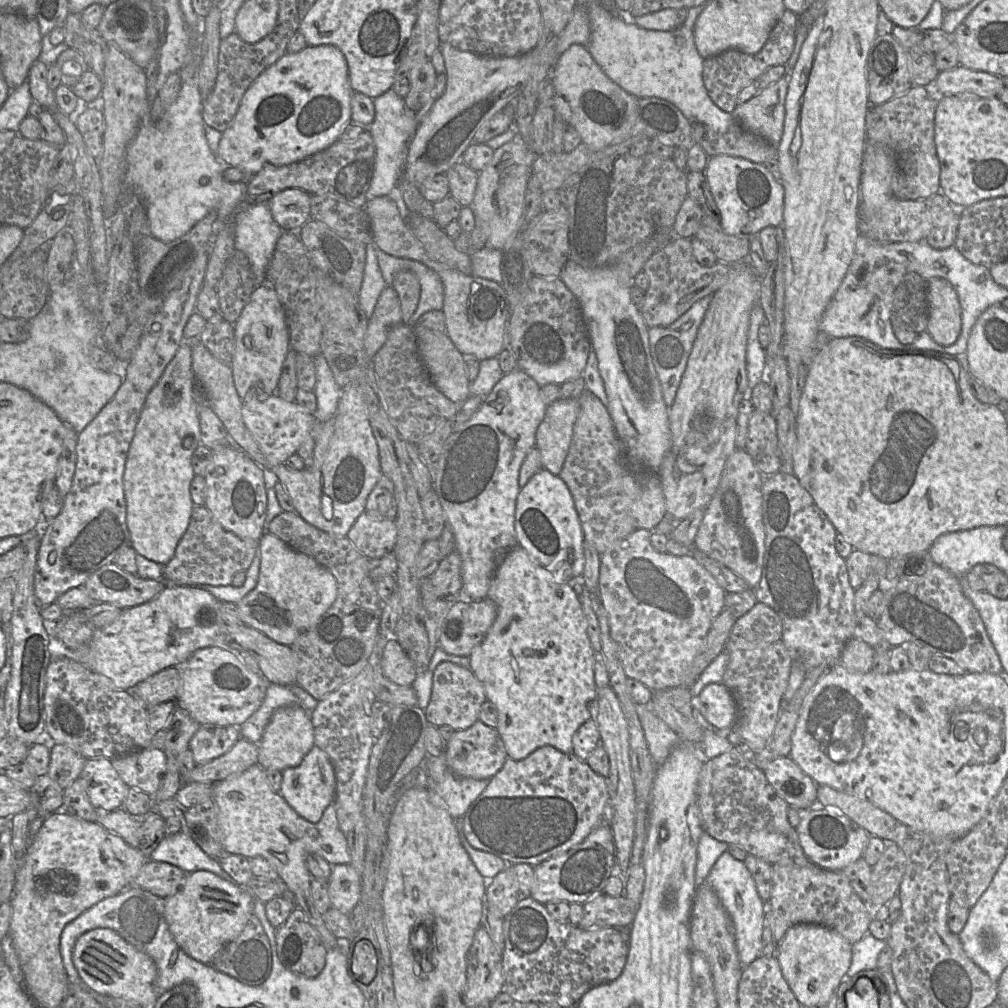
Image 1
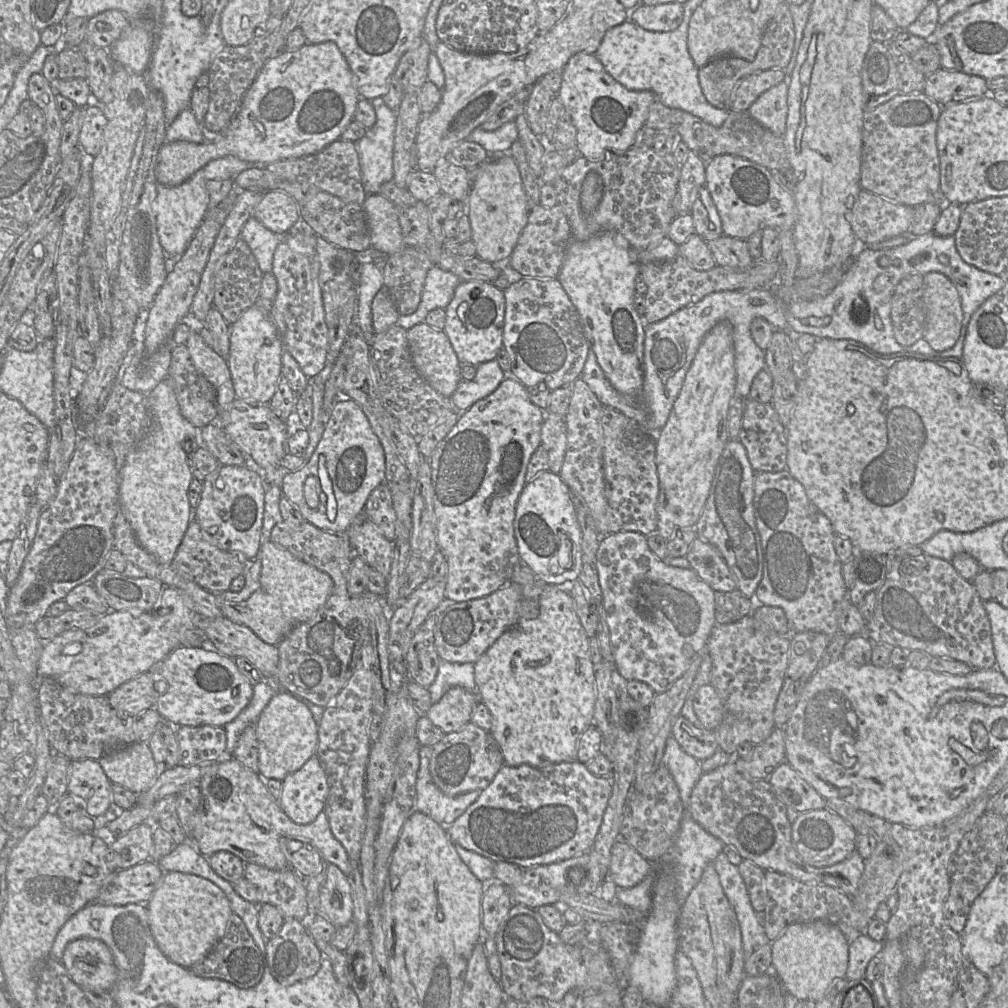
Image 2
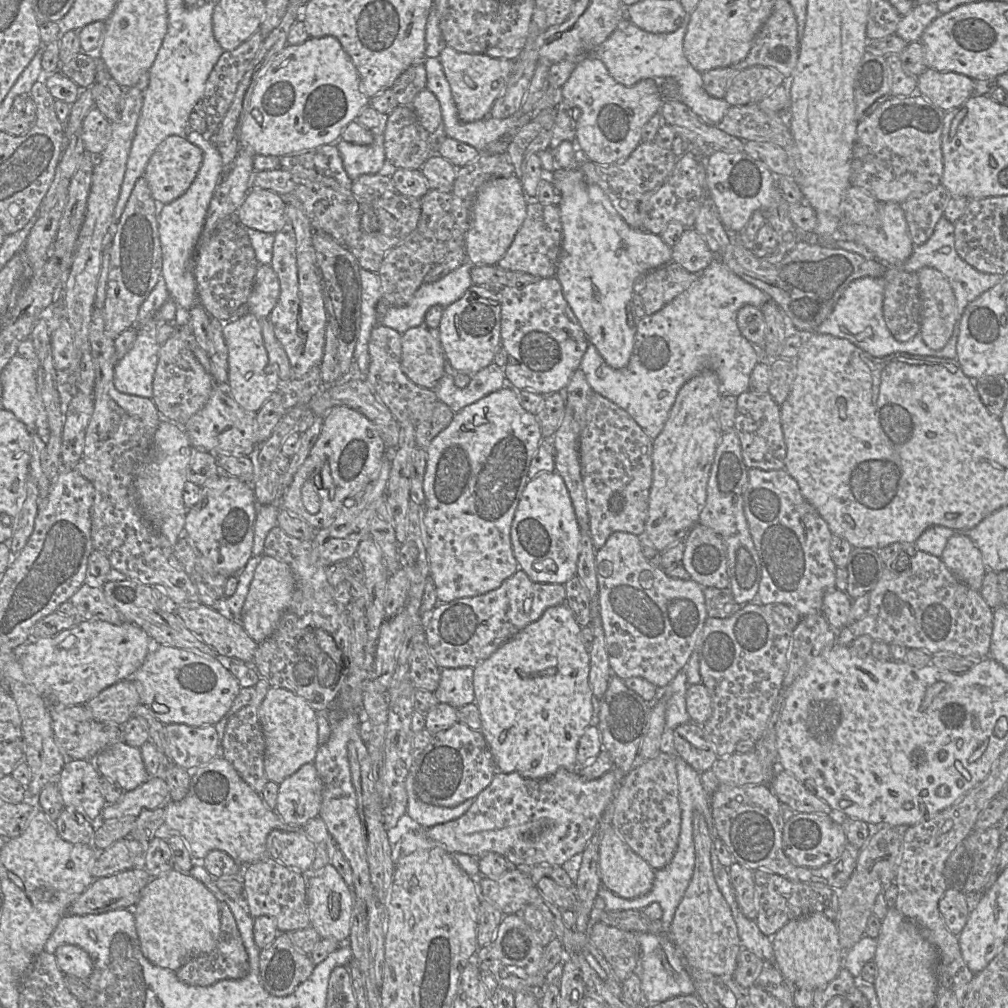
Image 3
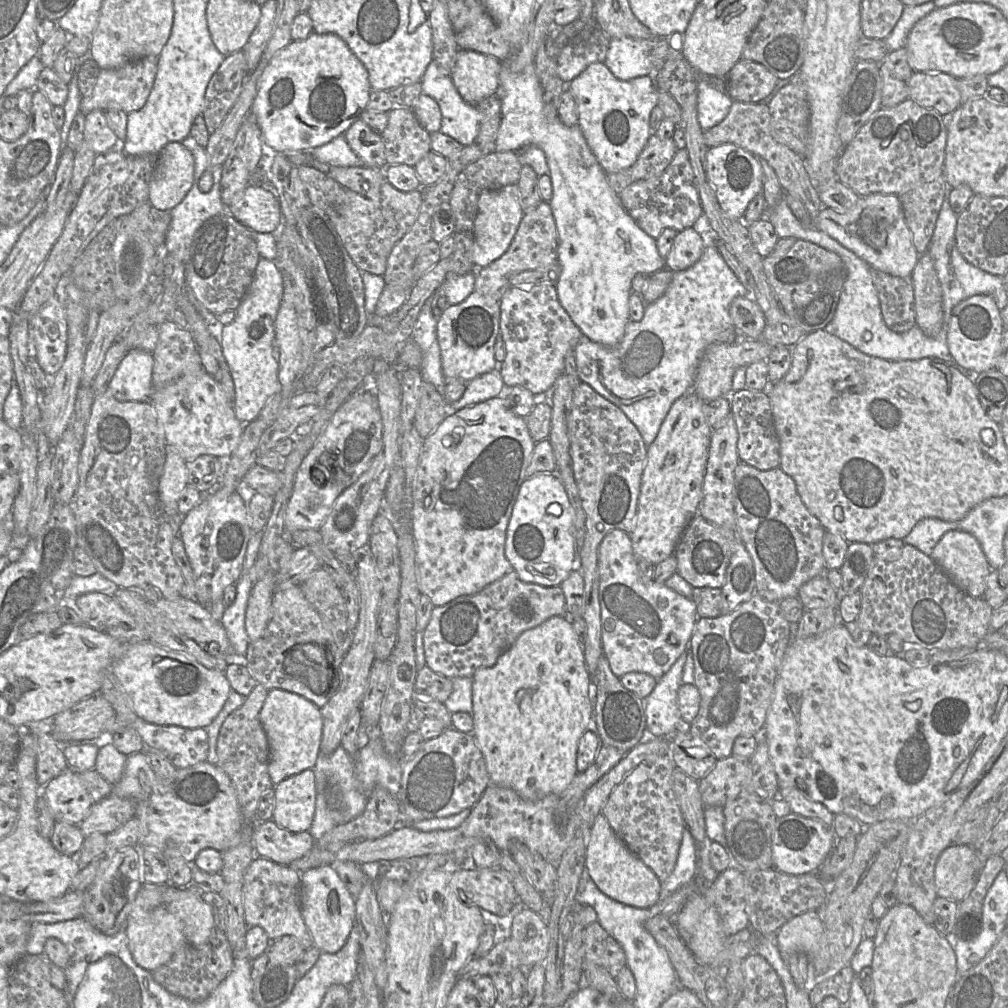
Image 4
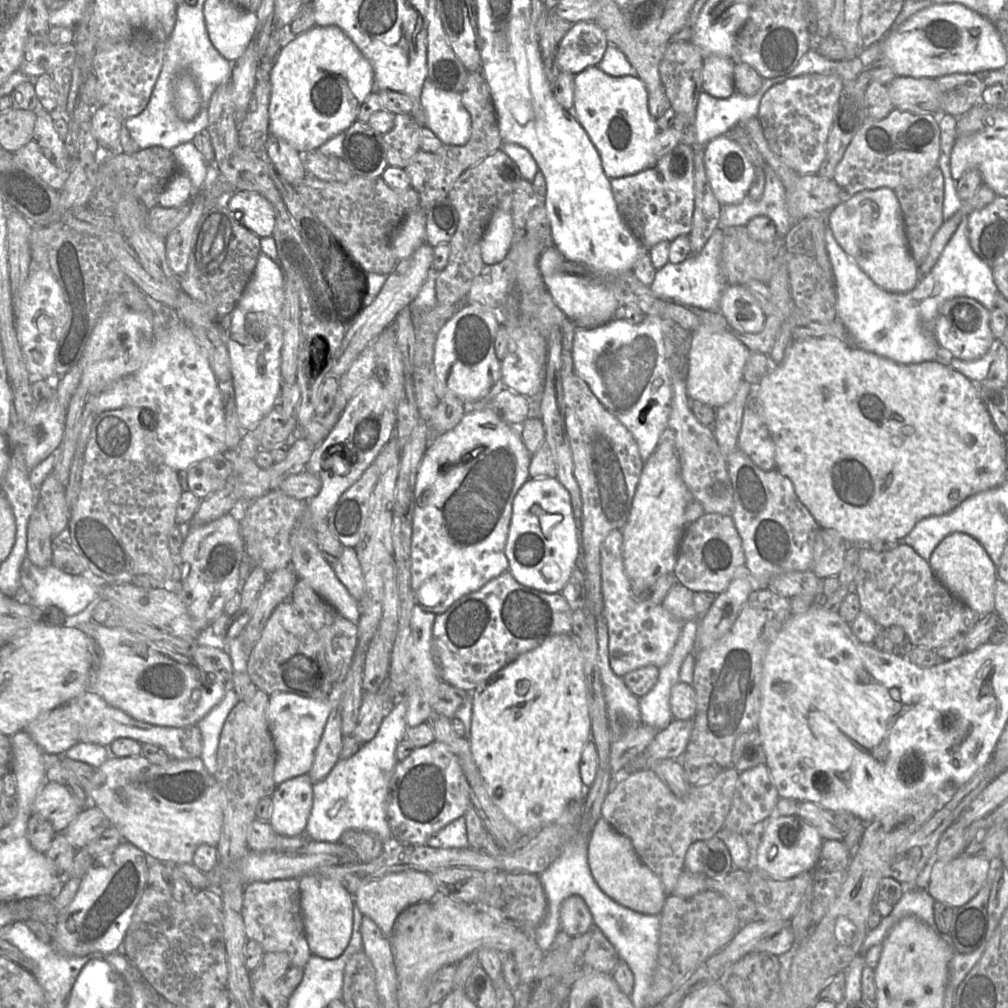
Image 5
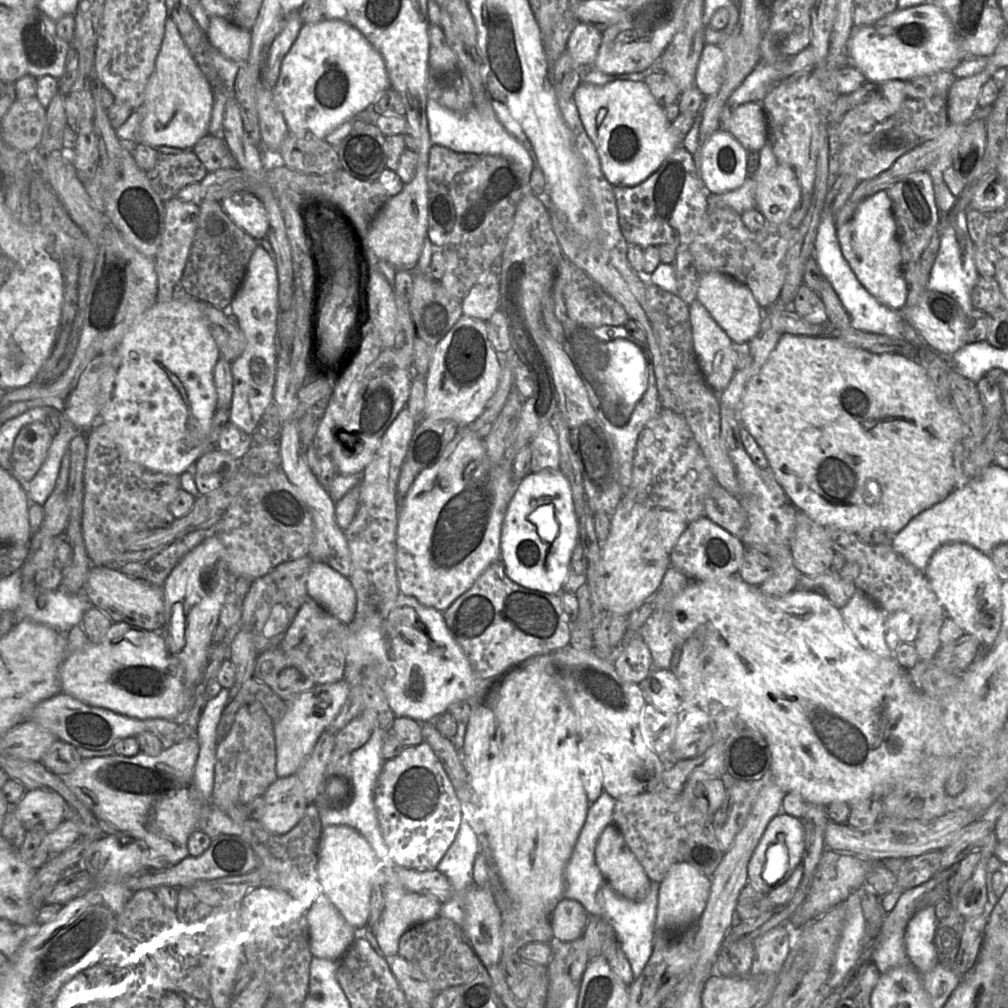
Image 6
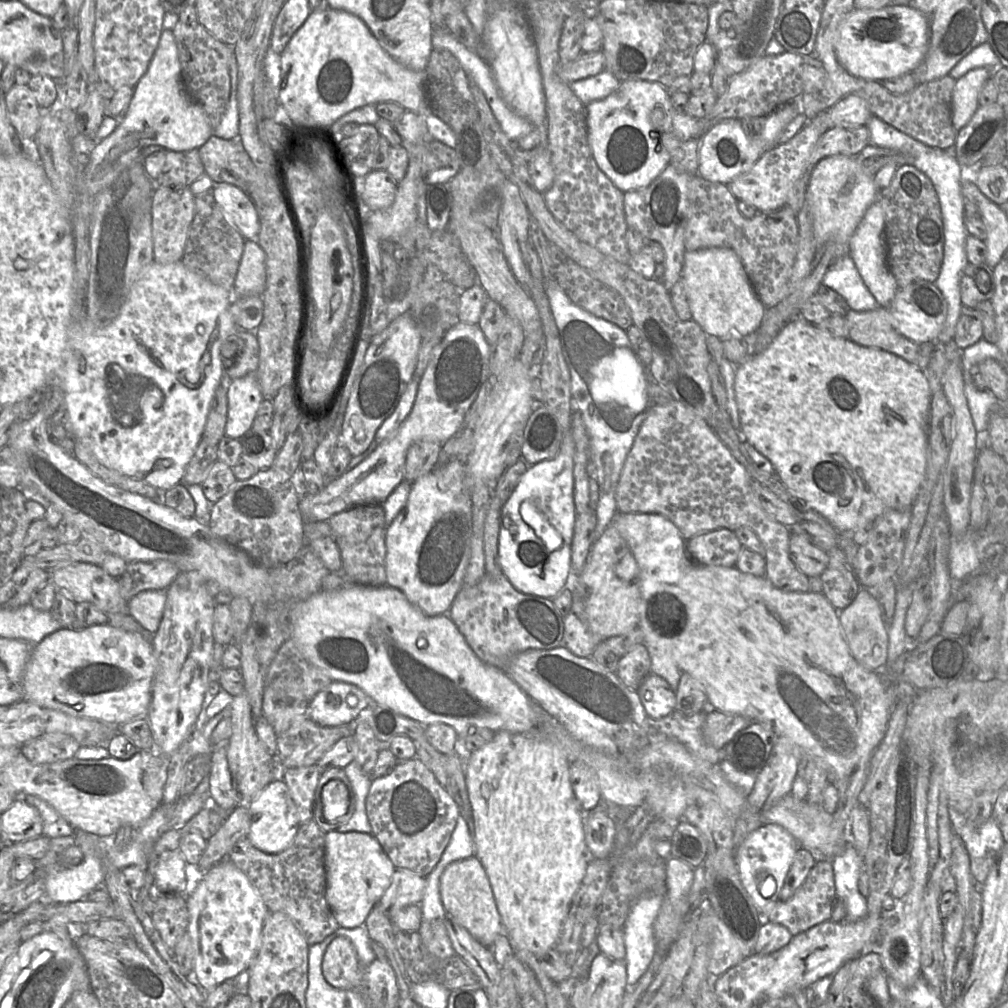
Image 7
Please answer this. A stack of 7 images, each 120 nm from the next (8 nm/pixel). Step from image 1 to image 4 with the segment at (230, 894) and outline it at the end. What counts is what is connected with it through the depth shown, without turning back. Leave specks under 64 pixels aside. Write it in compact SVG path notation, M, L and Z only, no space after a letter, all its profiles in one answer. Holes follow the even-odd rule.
M144 883L137 893L125 930L134 961L153 971L166 964L182 946L206 943L213 926L211 906L195 891L169 883Z

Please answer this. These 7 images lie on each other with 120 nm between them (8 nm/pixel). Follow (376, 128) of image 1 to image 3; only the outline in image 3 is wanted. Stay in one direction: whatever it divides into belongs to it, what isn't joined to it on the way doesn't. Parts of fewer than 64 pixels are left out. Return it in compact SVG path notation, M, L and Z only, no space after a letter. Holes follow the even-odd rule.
M381 130L373 131L374 140L370 145L358 145L340 138L331 143L337 146L343 167L351 180L363 174L376 174L389 170L384 150L384 136Z

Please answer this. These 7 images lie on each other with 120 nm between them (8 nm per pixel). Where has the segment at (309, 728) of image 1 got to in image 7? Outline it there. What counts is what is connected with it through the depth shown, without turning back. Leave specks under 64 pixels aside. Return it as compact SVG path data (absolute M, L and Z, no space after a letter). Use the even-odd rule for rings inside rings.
M332 681L312 698L307 712L320 726L340 726L354 721L371 701L373 700L357 686Z

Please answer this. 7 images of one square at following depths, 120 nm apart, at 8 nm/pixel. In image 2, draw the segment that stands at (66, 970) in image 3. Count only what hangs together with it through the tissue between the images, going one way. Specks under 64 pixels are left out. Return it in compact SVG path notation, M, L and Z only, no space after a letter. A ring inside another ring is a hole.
M80 938L70 942L60 960L81 988L109 991L117 980L117 968L109 947L101 940Z

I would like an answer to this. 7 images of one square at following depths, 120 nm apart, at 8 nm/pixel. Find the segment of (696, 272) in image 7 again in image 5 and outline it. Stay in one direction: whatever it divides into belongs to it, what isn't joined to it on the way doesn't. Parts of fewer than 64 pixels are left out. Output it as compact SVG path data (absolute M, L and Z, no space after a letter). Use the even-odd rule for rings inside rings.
M728 283L718 310L731 328L741 334L756 334L764 327L766 316L745 285Z

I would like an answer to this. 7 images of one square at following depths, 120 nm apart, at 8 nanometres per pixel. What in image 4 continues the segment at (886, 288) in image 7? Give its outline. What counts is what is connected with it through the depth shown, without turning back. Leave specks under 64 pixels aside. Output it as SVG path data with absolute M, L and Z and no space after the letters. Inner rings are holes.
M874 193L859 196L855 206L846 213L823 207L814 218L814 226L853 251L870 267L892 276L912 277L920 254L913 245L898 195Z

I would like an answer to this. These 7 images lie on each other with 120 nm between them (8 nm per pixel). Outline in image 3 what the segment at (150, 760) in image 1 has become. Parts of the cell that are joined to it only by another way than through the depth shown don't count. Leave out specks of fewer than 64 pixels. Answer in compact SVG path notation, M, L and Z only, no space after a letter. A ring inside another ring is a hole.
M123 741L100 751L93 763L101 776L118 784L125 792L136 789L149 779L140 748Z

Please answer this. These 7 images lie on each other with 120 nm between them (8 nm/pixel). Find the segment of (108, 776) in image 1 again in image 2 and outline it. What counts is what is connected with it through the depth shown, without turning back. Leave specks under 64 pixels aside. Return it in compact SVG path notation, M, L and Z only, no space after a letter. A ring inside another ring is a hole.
M97 760L71 761L67 792L82 798L91 817L110 816L112 783Z

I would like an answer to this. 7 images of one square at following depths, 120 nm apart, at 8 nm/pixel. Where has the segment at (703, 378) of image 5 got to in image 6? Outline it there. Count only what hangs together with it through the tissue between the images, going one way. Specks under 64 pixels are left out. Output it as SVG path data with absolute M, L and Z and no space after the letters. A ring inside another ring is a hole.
M698 300L689 306L694 350L706 383L717 393L723 392L733 378L736 368L736 353L733 341L713 319L708 310Z

